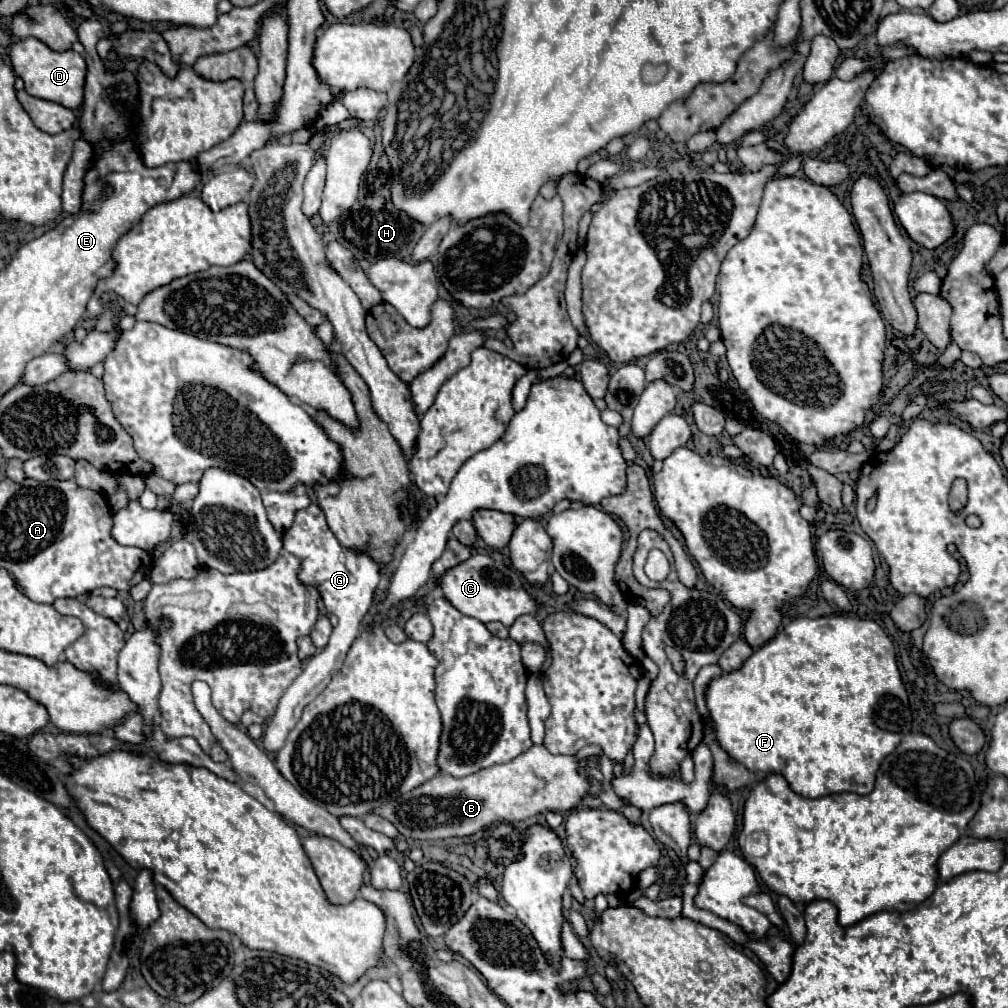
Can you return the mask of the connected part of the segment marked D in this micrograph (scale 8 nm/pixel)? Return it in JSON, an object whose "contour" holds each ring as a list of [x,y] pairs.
{"contour":[[[24,38],[24,40],[16,40],[10,46],[10,62],[12,62],[14,72],[24,80],[26,84],[24,90],[30,96],[58,102],[72,110],[76,110],[82,104],[84,100],[84,58],[78,52],[74,50],[54,52],[38,38]]]}

